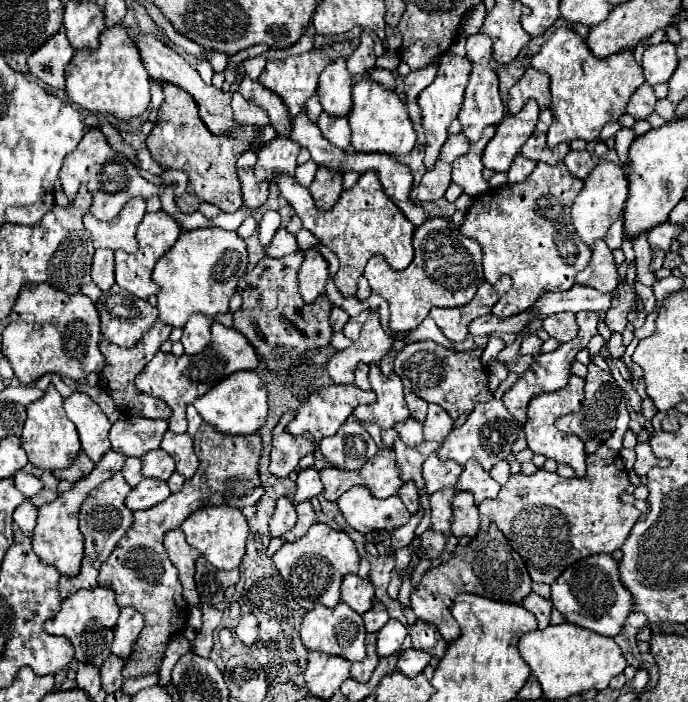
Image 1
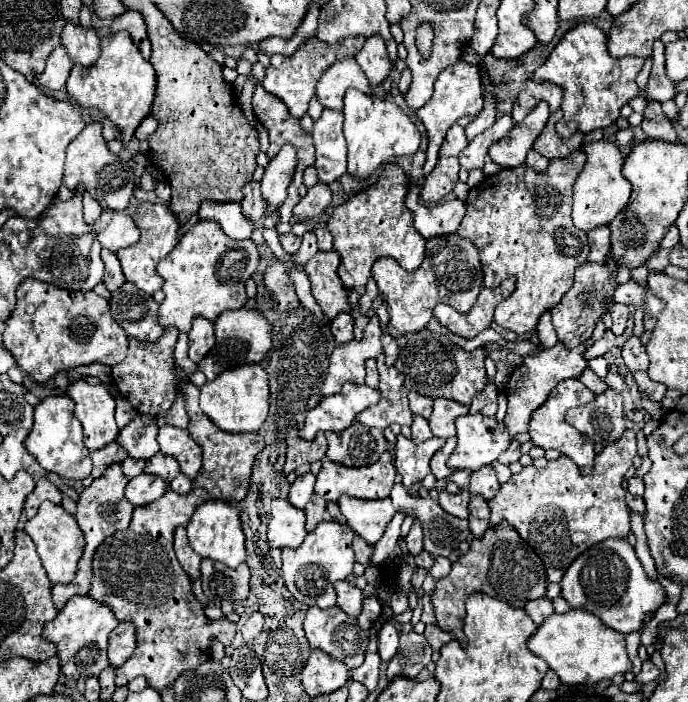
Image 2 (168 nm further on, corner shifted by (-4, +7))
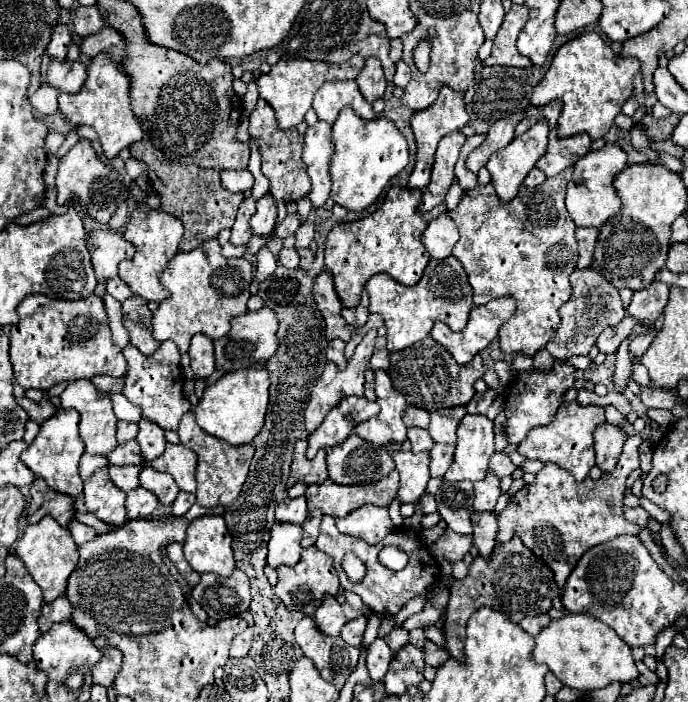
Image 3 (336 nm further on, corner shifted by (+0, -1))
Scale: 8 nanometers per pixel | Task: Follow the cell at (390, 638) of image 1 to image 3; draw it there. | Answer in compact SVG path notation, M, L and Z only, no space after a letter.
M378 637L368 647L368 673L370 673L370 679L372 681L382 681L386 671L388 671L390 661L392 661L392 651L390 651L388 643L382 637Z

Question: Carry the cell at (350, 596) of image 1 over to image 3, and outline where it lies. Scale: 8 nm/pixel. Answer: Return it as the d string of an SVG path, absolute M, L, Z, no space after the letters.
M330 595L322 601L314 619L316 619L320 631L326 631L326 635L340 635L344 623L348 621L342 605L336 601L336 597L330 597Z

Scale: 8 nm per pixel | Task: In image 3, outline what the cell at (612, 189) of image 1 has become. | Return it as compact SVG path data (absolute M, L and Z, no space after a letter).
M604 145L598 151L590 151L574 165L572 181L568 183L566 209L578 227L602 227L612 215L620 211L620 197L614 189L614 177L626 167L626 153L618 145Z

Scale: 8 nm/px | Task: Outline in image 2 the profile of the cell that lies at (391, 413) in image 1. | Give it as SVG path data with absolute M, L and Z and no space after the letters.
M384 355L378 359L378 371L380 371L380 393L382 401L364 409L358 413L358 421L368 427L386 429L392 423L400 425L412 425L412 413L408 409L408 391L404 389L404 377L396 367L386 367Z

